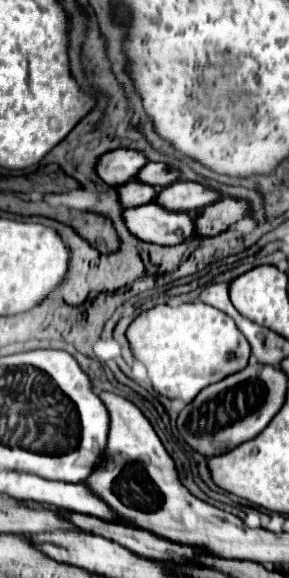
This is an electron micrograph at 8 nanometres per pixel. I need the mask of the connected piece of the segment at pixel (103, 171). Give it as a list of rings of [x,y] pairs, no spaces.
[[[116,149],[100,157],[96,171],[108,185],[118,187],[136,179],[144,163],[148,163],[144,153],[136,149]]]

